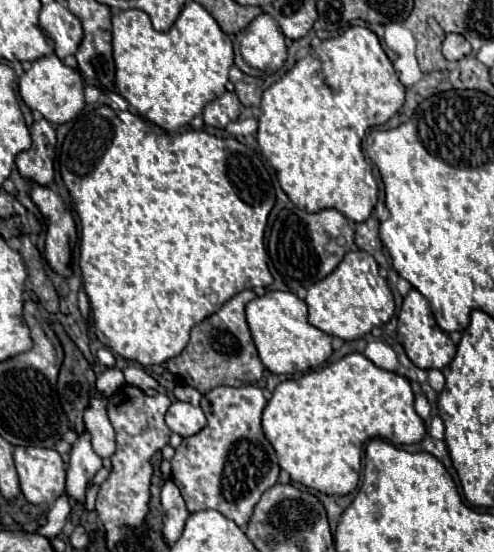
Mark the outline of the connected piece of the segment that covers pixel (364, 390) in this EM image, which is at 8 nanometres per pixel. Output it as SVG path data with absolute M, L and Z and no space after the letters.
M352 352L320 370L278 384L264 408L262 430L278 454L280 468L286 470L294 482L330 496L346 496L358 486L362 448L370 438L386 438L394 444L416 444L426 436L424 422L414 408L410 382L400 374L378 368L360 352Z

